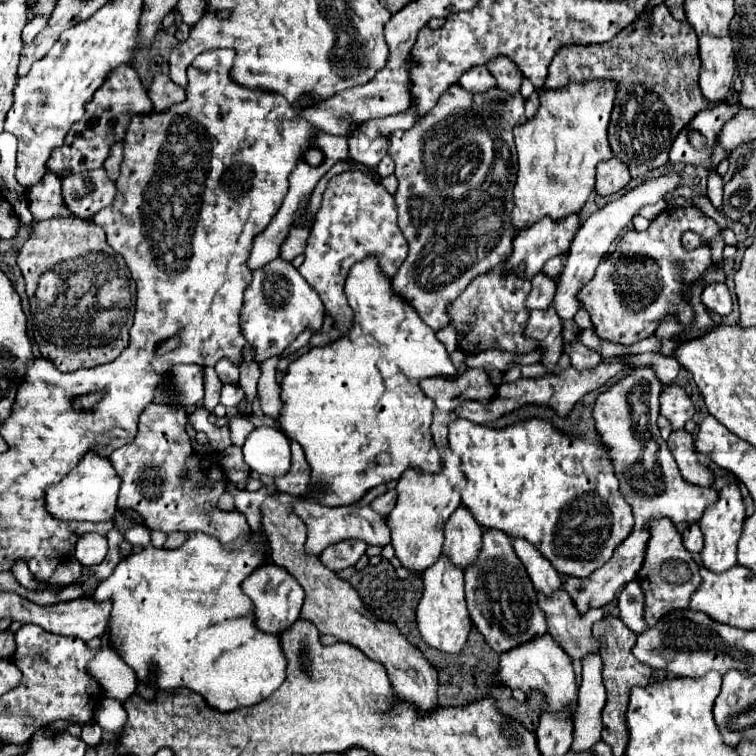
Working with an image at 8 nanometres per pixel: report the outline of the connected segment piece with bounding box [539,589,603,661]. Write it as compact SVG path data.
M563 589L555 597L539 597L539 607L547 615L549 635L563 647L571 659L583 661L591 653L599 653L599 643L591 635L591 625L603 617L603 611L591 609L585 615L579 615L575 603Z

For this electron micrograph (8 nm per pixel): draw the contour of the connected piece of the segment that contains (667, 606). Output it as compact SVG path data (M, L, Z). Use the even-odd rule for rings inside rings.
M667 519L653 521L647 557L637 573L637 581L645 593L645 621L649 627L653 627L659 621L659 617L675 609L685 609L689 605L689 597L699 587L701 581L699 567L693 555L683 547L681 535L675 531L675 525L671 521Z

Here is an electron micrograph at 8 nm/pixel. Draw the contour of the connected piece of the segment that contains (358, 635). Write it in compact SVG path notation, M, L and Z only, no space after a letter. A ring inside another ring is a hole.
M267 497L259 509L263 517L261 525L271 547L271 561L287 569L305 591L301 619L313 623L319 633L335 635L339 641L345 641L363 651L369 659L383 663L387 675L391 677L395 693L399 693L405 701L415 703L419 711L429 711L437 707L437 689L439 689L437 669L423 657L423 653L417 647L413 647L407 641L405 635L399 633L395 625L375 619L369 607L359 597L359 593L347 581L339 579L335 571L327 569L317 555L305 553L307 527L295 515L293 505L279 503L275 497Z

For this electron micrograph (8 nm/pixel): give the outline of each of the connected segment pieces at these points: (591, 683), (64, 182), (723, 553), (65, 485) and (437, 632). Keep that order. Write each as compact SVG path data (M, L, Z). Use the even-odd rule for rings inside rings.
M599 655L583 661L583 683L579 687L579 707L575 715L575 739L571 745L573 753L581 753L601 741L599 713L605 705L605 687L601 683L603 661Z
M103 167L61 177L61 195L71 215L91 219L99 209L115 199L115 183L109 181Z
M727 485L717 499L717 505L705 509L703 517L699 519L699 527L705 537L705 547L701 551L701 563L705 569L713 573L721 573L731 569L737 563L737 541L741 537L741 525L745 521L745 505L737 485Z
M87 453L83 461L63 481L45 489L45 509L51 517L61 521L111 521L117 511L119 477L111 463L97 453Z
M441 557L431 569L427 569L427 573L423 573L423 583L425 591L417 607L417 625L425 643L443 653L461 653L471 631L471 619L463 595L463 571L451 565L447 557Z

